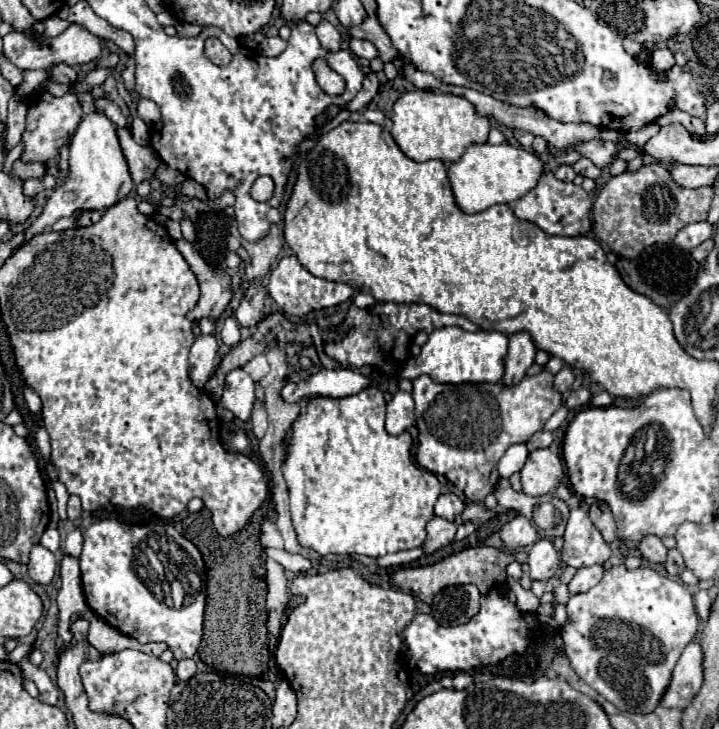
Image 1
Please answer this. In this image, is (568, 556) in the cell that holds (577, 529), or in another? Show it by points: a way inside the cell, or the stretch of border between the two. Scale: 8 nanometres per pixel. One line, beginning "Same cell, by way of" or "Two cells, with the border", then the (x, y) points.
Same cell, by way of (569, 540)

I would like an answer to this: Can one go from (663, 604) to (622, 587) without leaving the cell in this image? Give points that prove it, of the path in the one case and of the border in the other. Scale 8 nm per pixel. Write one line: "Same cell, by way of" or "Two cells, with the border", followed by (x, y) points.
Same cell, by way of (642, 593)

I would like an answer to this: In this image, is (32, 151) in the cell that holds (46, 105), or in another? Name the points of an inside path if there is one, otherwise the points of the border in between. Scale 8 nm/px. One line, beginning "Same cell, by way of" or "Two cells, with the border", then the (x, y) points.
Same cell, by way of (44, 127), (31, 145)

